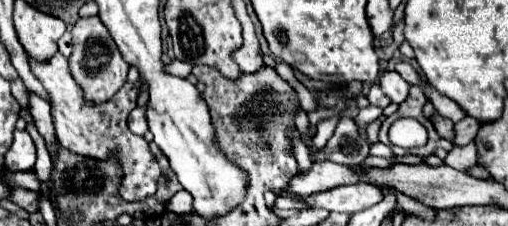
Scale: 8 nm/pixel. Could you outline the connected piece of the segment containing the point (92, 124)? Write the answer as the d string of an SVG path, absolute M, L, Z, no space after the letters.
M57 52L47 64L35 64L35 60L31 60L31 70L39 78L39 82L47 88L53 100L51 114L53 114L57 138L63 144L63 148L67 148L69 152L81 154L85 158L93 158L93 160L109 160L109 156L113 156L121 164L121 170L123 170L119 194L125 200L141 200L141 198L153 196L157 190L159 174L161 174L159 164L155 156L151 154L145 138L135 136L127 128L127 118L129 118L129 112L137 106L137 96L139 96L143 78L139 78L137 82L125 80L123 88L119 88L119 92L103 104L89 104L85 100L83 88L71 76L69 62L63 54Z

